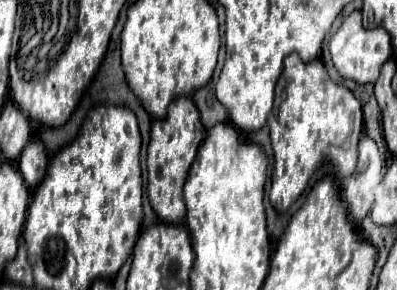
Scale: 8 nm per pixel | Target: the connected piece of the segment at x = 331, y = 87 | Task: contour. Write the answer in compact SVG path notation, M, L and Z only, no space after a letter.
M290 54L284 64L282 80L290 80L292 84L280 84L274 98L274 110L268 118L270 126L270 140L274 150L274 172L272 172L272 188L270 188L270 202L282 214L286 212L306 190L314 170L320 168L324 162L338 162L338 180L342 182L354 172L358 160L358 140L364 132L364 118L362 106L354 98L354 94L346 86L338 86L330 80L324 64L320 60L302 62L298 54Z

